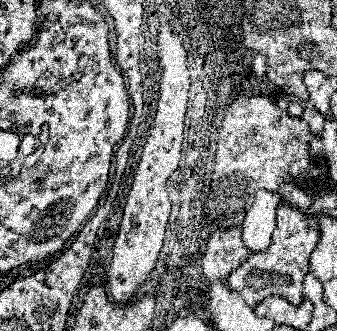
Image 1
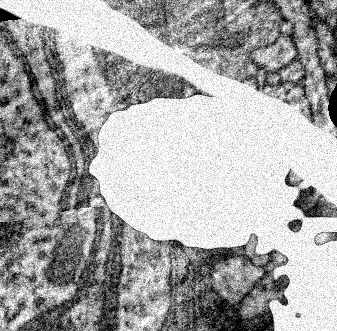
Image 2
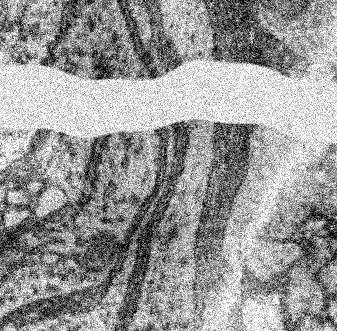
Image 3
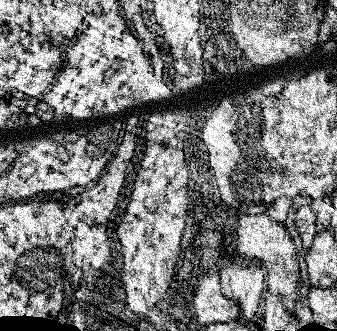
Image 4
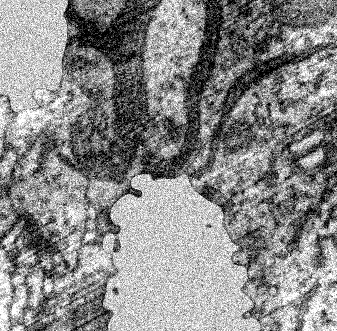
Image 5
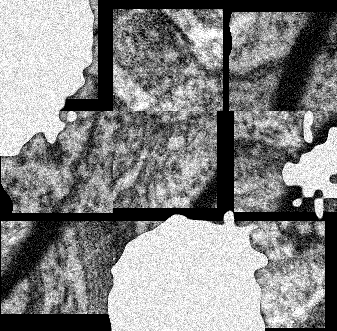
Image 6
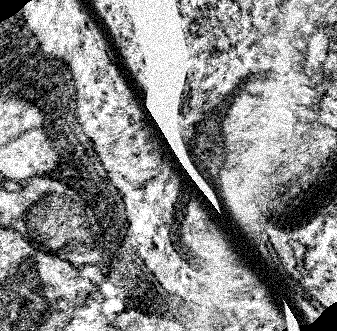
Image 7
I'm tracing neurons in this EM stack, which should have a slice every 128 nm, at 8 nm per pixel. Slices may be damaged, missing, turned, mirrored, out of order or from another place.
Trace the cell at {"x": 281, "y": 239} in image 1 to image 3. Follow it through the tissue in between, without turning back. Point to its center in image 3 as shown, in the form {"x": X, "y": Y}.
{"x": 304, "y": 293}

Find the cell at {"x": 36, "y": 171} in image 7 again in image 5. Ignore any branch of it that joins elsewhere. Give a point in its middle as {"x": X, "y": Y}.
{"x": 98, "y": 8}

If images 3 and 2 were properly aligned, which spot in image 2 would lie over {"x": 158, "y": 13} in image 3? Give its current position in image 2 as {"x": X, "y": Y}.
{"x": 57, "y": 70}

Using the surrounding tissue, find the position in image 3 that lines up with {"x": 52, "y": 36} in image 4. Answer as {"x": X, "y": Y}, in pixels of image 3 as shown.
{"x": 37, "y": 33}

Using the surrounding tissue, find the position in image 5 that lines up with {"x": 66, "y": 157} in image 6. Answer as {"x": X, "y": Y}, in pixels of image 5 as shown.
{"x": 305, "y": 253}

